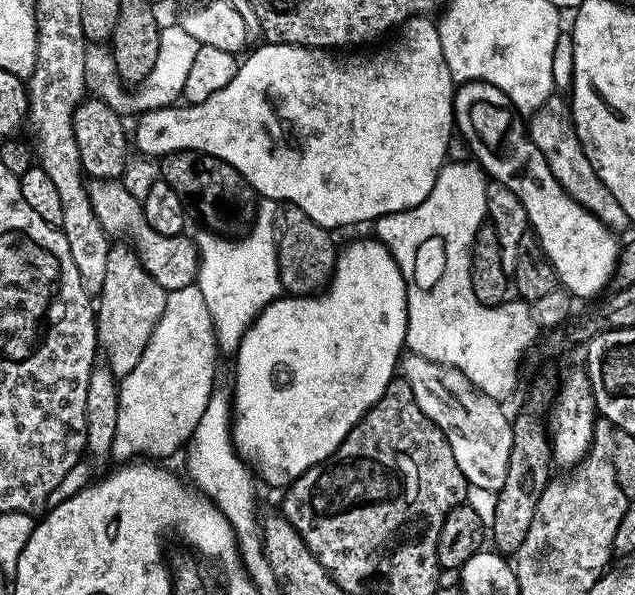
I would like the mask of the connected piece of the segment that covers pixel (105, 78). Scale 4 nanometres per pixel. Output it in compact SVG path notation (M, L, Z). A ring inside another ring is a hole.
M179 23L165 25L161 30L159 39L159 53L157 62L149 76L136 86L137 93L125 94L126 82L121 80L117 73L117 68L113 62L112 52L103 50L101 47L89 47L85 51L85 83L90 94L101 98L103 103L107 103L116 113L122 115L140 115L148 113L151 109L170 108L184 94L187 74L191 71L191 63L195 63L197 54L197 41L183 31Z

